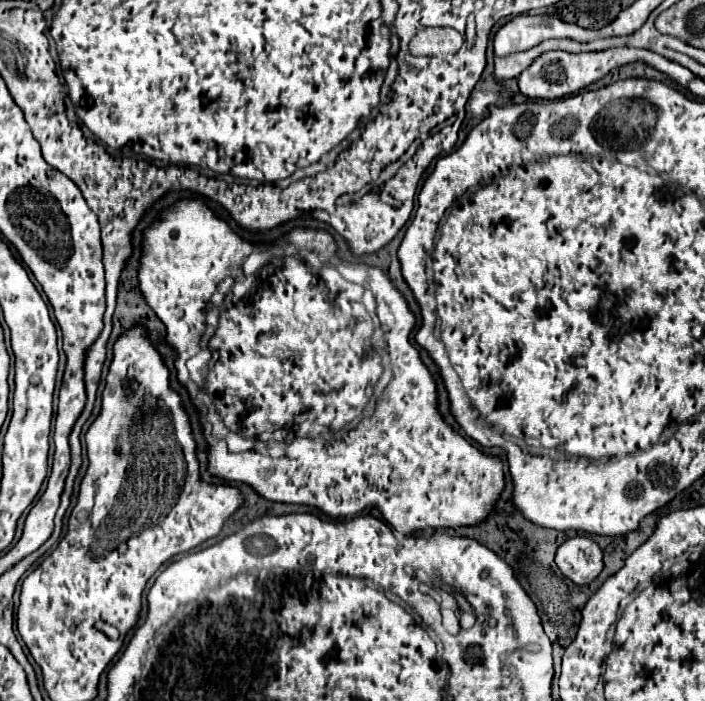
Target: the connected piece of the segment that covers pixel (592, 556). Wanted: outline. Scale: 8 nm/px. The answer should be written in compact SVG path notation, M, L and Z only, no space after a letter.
M588 537L566 539L556 551L556 565L576 585L590 585L602 571L602 549Z

